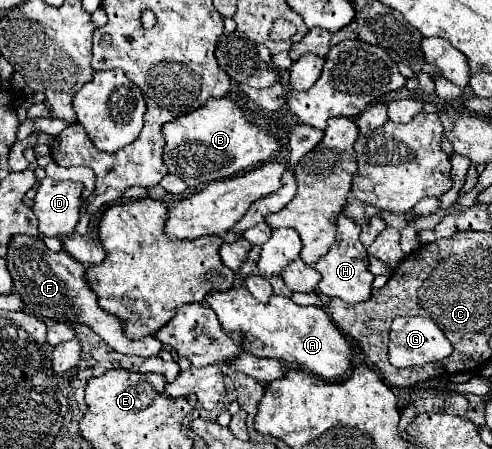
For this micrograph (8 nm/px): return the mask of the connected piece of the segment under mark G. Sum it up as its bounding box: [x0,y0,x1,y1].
[388,317,452,367]

